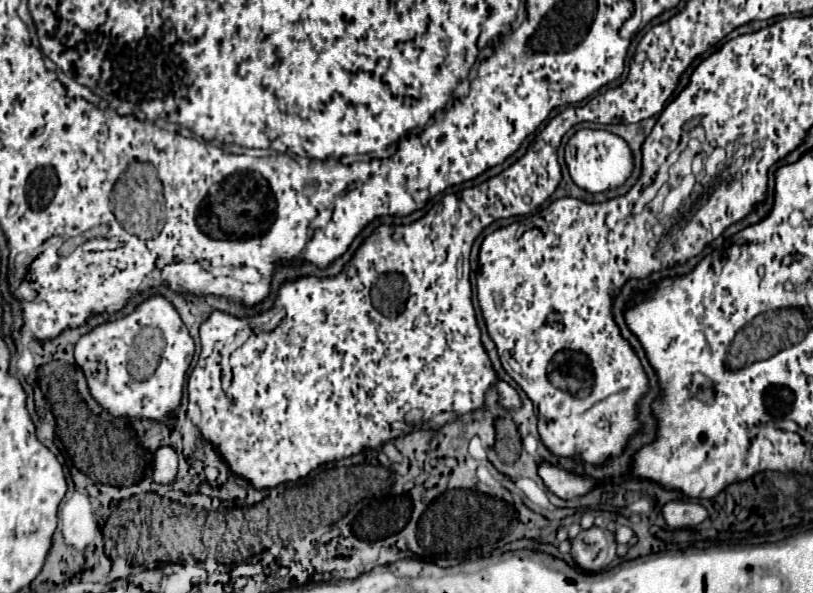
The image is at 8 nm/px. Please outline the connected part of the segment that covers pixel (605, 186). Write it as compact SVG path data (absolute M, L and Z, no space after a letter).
M583 128L575 132L575 136L565 146L565 162L573 182L591 194L607 192L623 186L633 172L633 152L629 144L621 136L611 134L607 130Z

